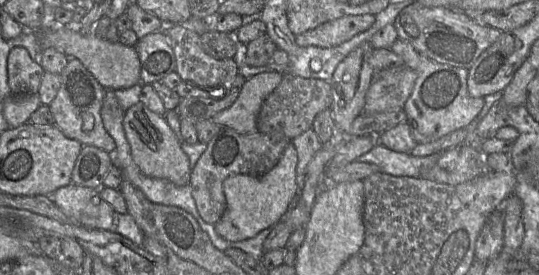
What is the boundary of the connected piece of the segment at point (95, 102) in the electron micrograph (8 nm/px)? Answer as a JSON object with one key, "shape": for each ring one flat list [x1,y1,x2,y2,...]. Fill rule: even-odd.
{"shape":[[71,57,60,74,61,86,48,106,54,118,54,125,69,139,79,141,82,146,94,146,112,154,116,150,113,138,105,131,101,109,106,89,76,58]]}

